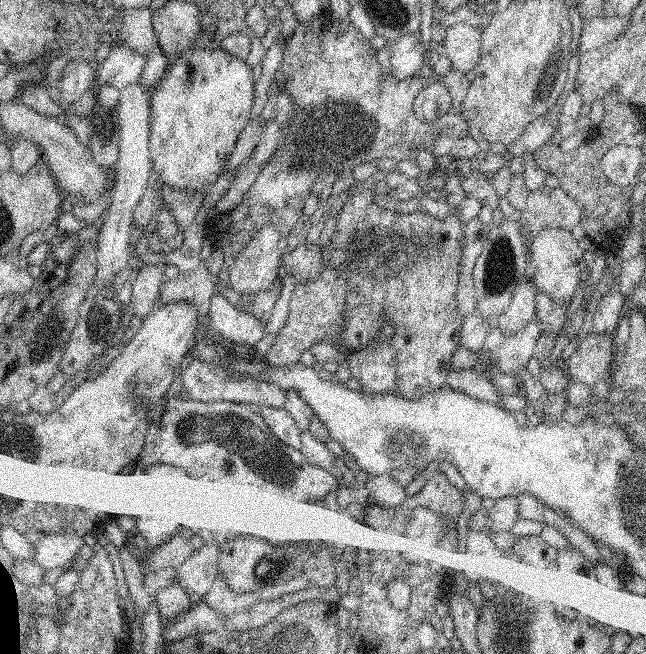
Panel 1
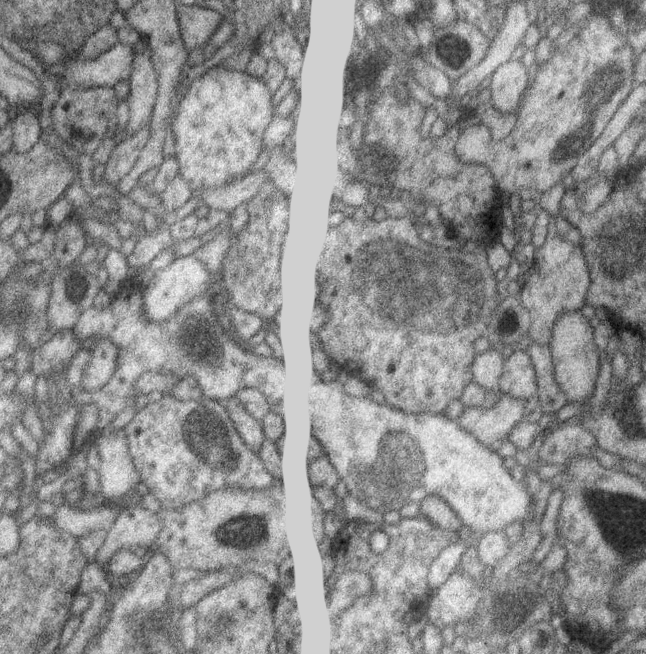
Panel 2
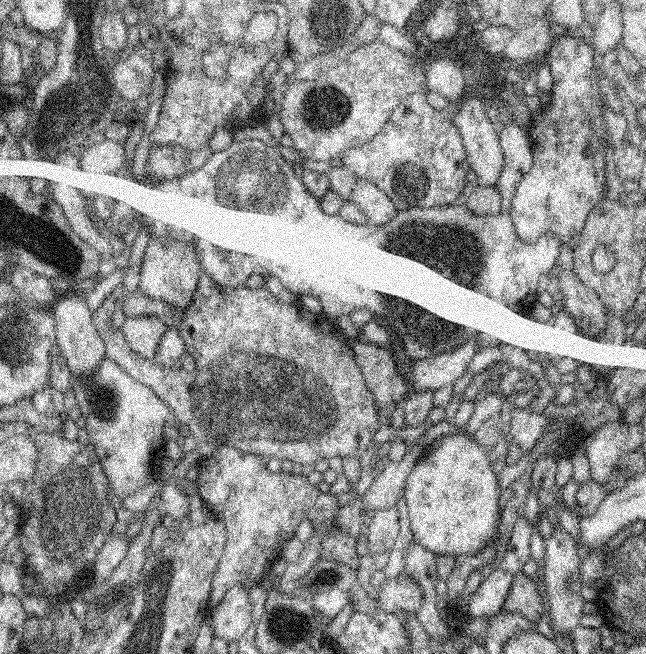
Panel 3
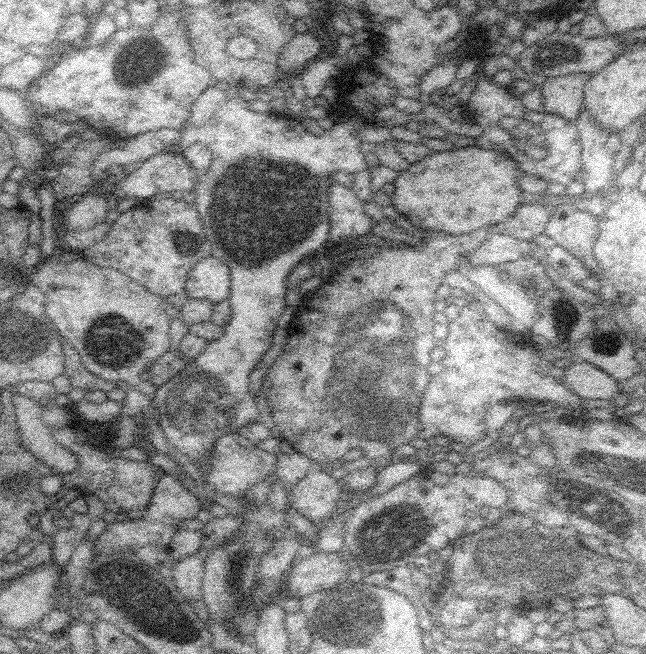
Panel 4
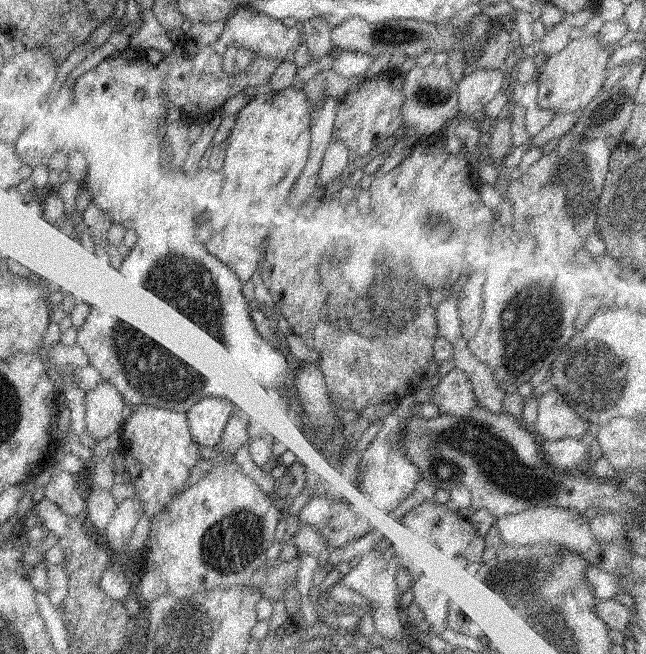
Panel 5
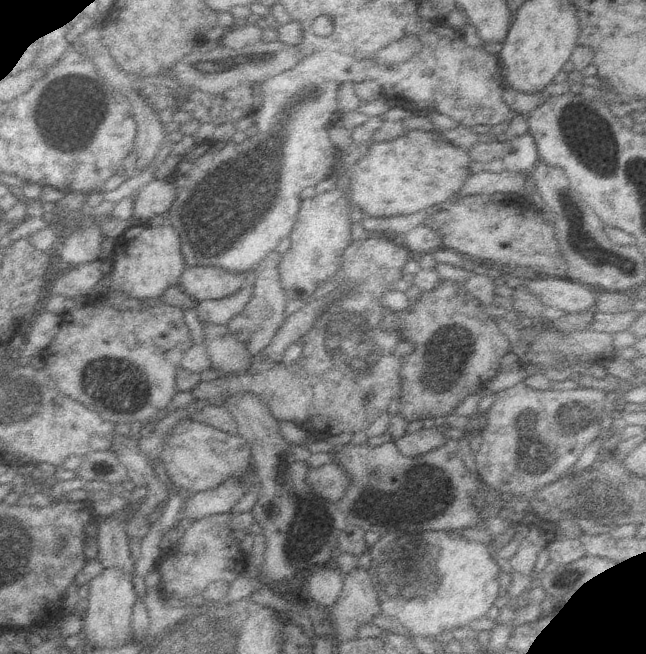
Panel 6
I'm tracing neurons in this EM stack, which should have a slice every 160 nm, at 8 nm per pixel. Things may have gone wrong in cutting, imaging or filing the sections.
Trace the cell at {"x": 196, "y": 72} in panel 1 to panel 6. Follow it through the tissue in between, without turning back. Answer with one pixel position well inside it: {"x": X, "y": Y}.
{"x": 418, "y": 171}

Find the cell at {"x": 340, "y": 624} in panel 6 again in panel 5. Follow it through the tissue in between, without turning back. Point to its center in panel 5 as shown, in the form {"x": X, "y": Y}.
{"x": 552, "y": 422}

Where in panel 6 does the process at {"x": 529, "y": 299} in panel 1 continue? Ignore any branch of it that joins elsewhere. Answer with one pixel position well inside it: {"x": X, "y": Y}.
{"x": 330, "y": 480}

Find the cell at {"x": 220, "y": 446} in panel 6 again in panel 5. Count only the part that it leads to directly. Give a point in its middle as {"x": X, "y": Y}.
{"x": 385, "y": 478}

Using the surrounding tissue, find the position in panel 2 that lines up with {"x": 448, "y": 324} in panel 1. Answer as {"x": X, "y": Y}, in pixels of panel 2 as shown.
{"x": 463, "y": 362}

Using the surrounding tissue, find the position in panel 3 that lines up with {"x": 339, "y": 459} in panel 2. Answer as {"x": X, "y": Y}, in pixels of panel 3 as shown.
{"x": 286, "y": 186}

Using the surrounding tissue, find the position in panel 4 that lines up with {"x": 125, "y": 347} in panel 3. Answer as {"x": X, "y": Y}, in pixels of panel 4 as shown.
{"x": 345, "y": 520}

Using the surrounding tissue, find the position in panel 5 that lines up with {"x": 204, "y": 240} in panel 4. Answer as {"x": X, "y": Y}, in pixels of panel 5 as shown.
{"x": 181, "y": 414}

